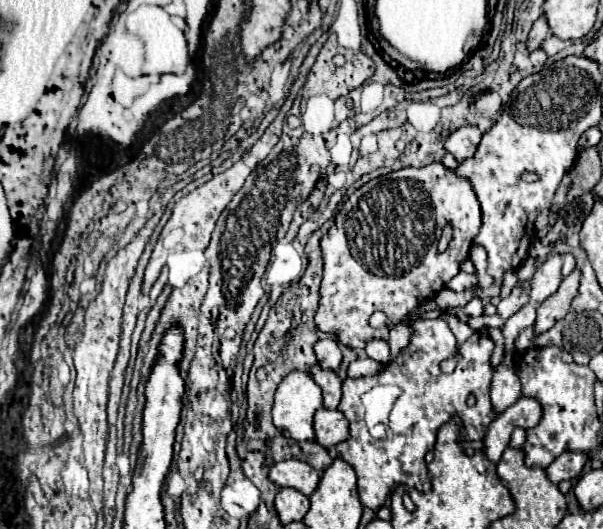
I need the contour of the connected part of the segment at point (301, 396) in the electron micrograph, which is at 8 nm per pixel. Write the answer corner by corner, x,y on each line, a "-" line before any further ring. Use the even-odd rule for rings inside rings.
294,370
290,372
276,390
276,400
272,408
274,426
292,440
314,440
314,414
322,408
322,388
312,380
308,372

